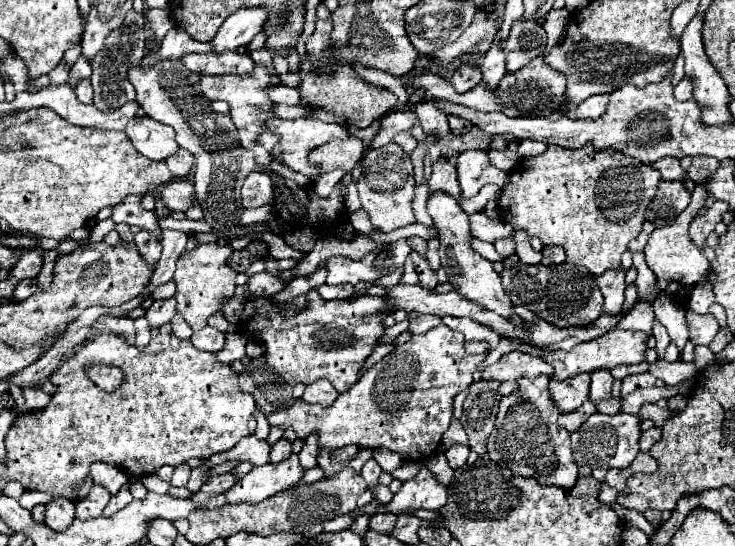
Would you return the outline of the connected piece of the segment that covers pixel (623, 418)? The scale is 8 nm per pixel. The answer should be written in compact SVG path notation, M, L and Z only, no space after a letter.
M594 413L590 415L584 425L572 435L572 449L574 449L574 459L578 465L590 465L596 467L600 463L608 465L608 467L628 467L634 457L638 455L640 447L640 429L642 419L638 415L626 415L626 413L618 413L618 415L604 415L604 413Z

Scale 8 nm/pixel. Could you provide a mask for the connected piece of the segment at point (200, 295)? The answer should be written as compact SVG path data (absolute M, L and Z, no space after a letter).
M217 243L202 244L196 251L184 255L178 259L178 267L174 273L176 281L176 311L184 317L184 321L194 329L200 331L206 327L206 321L212 313L220 311L222 305L232 299L236 291L236 273L226 265L228 257L232 255L234 249L228 245Z

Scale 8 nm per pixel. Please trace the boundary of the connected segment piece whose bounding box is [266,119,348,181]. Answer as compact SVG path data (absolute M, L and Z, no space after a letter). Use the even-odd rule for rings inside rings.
M272 119L266 121L266 125L270 131L280 133L280 143L276 145L276 151L280 151L280 161L312 181L316 179L316 167L308 161L308 153L326 143L326 139L348 137L346 125L324 123L318 119Z

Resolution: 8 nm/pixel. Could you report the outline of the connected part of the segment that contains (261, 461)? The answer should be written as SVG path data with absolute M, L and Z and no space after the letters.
M248 435L244 437L234 449L226 451L226 453L218 453L218 455L212 455L210 459L204 459L204 467L216 467L224 461L230 461L230 459L240 459L240 461L252 461L256 465L266 465L270 463L270 449L272 445L266 443L266 441L260 441L256 439L254 435Z

